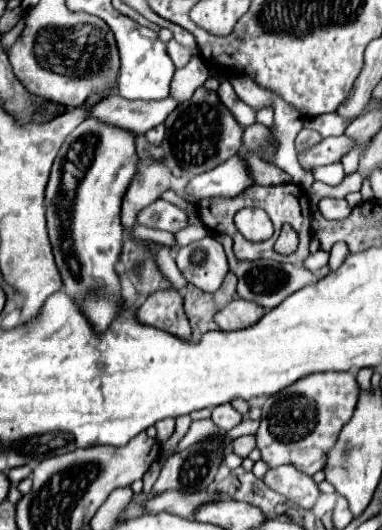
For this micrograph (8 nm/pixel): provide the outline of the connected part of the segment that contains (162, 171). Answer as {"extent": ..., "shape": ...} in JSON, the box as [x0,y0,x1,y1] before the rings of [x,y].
{"extent":[121,160,189,232],"shape":[[[141,160],[139,174],[129,186],[125,200],[123,200],[121,224],[125,232],[129,232],[135,226],[137,214],[141,212],[141,208],[147,208],[149,204],[159,200],[165,190],[173,190],[177,196],[189,196],[185,192],[187,184],[189,184],[189,176],[175,178],[163,162]]]}

